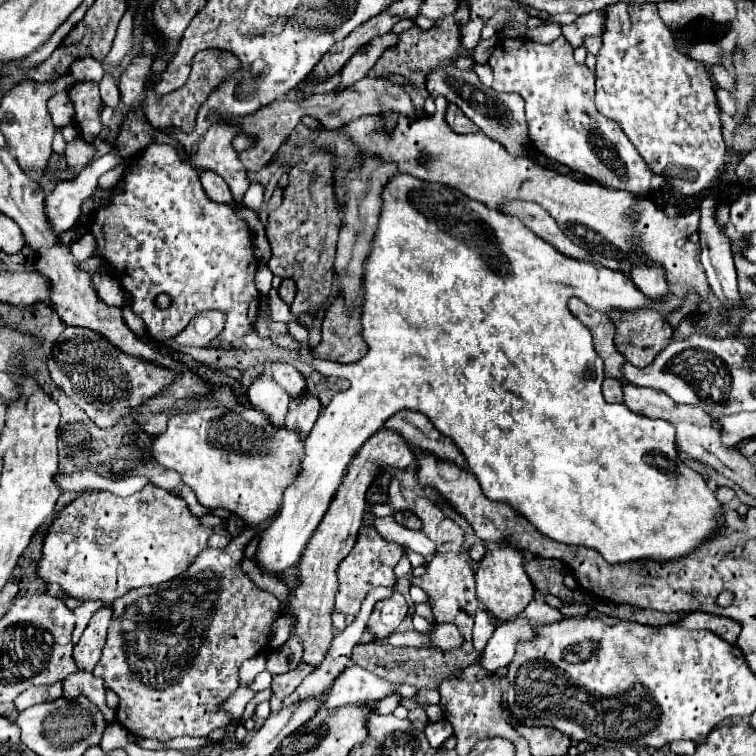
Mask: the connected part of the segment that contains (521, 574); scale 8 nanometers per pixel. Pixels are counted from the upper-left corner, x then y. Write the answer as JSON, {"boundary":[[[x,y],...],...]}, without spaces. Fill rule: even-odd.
{"boundary":[[[500,545],[498,549],[486,551],[476,569],[476,597],[486,613],[490,613],[496,621],[506,623],[526,609],[526,605],[534,599],[534,593],[536,589],[524,571],[522,555],[514,547]]]}

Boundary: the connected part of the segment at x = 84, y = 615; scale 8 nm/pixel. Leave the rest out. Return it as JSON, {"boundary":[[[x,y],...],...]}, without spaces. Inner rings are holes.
{"boundary":[[[84,601],[78,609],[74,609],[74,615],[76,615],[76,629],[74,629],[74,635],[72,635],[72,643],[76,645],[78,639],[82,637],[82,631],[86,629],[88,625],[88,619],[94,611],[98,611],[104,603],[102,601]]]}

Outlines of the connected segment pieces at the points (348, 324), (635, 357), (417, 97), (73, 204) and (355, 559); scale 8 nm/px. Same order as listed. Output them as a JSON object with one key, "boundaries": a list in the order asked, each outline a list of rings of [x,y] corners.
{"boundaries":[[[[338,295],[326,309],[322,323],[322,341],[312,351],[314,357],[330,359],[336,363],[354,363],[366,355],[368,345],[362,339],[362,315],[348,311],[344,299]]],[[[610,311],[610,317],[616,325],[614,343],[632,365],[648,367],[674,339],[672,325],[656,311]]],[[[450,17],[450,19],[442,19],[438,23],[438,27],[430,29],[430,31],[422,31],[418,27],[412,27],[404,33],[400,33],[400,41],[396,47],[390,47],[384,51],[384,55],[380,57],[380,61],[374,65],[372,73],[380,75],[380,77],[386,77],[390,73],[400,73],[408,79],[408,85],[404,85],[402,89],[412,95],[412,101],[414,101],[414,107],[420,107],[424,109],[424,99],[428,97],[428,91],[424,87],[424,77],[428,75],[428,71],[436,65],[446,65],[452,57],[456,57],[460,49],[460,27],[456,25],[456,19]]],[[[104,155],[98,157],[90,167],[82,169],[78,183],[60,183],[46,195],[46,215],[52,227],[60,233],[74,227],[82,215],[82,203],[92,197],[98,187],[98,177],[122,163],[122,157]]],[[[362,527],[356,539],[354,549],[348,553],[348,557],[338,567],[338,593],[336,593],[336,609],[342,613],[356,615],[360,611],[362,599],[368,595],[370,589],[378,585],[392,587],[396,583],[394,567],[398,559],[402,557],[402,545],[384,539],[374,527]]]]}

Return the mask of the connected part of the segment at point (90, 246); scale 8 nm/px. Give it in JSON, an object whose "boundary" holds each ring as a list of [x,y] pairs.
{"boundary":[[[80,233],[82,237],[70,245],[72,249],[72,255],[76,255],[76,259],[82,263],[88,258],[92,257],[95,254],[95,238],[92,233]]]}

